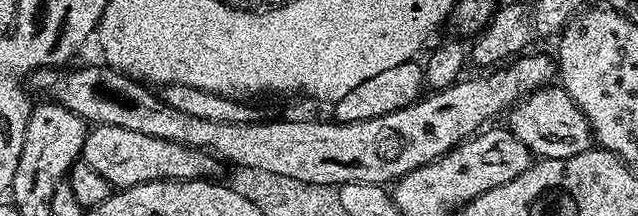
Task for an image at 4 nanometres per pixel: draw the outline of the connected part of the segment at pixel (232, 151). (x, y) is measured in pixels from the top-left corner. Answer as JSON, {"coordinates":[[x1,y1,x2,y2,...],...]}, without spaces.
{"coordinates":[[531,54,520,55,506,66,479,74,483,76,472,80,463,78,448,88,432,91,408,108,393,110,393,114,348,124,271,119,261,124,208,122,206,118,195,118,166,105,146,83,110,66,79,68,76,72,63,72,67,70,59,66,41,68,31,73,29,84,32,89,40,88,48,101,73,110,88,125,121,126,149,134,151,138,181,142,210,152,220,161,228,160,231,166,267,170,305,183,338,186,365,182,387,186,421,166,440,160,463,140,490,125,494,116,502,117,529,93,548,87,557,76,552,57,550,60,547,56,527,55]]}

